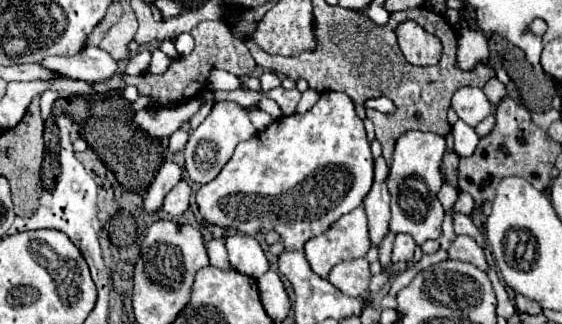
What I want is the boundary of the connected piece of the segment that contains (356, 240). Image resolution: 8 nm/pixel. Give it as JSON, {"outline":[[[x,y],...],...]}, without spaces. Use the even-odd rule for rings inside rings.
{"outline":[[[362,206],[342,216],[324,234],[308,240],[304,246],[312,270],[322,278],[328,276],[334,264],[362,258],[368,250],[368,224]]]}

